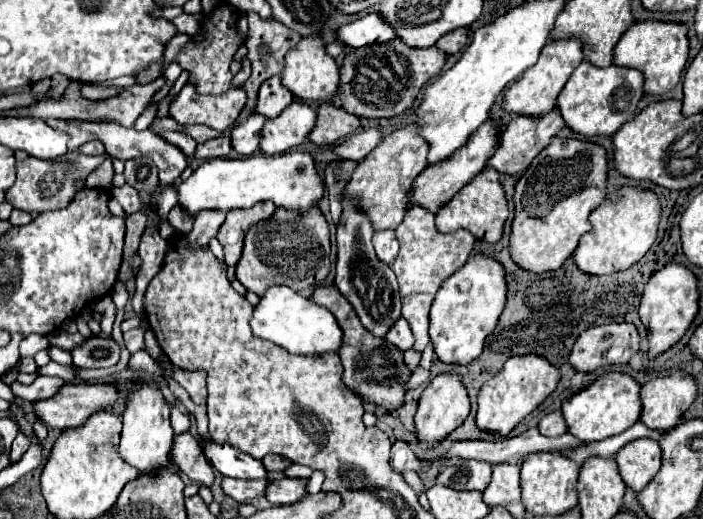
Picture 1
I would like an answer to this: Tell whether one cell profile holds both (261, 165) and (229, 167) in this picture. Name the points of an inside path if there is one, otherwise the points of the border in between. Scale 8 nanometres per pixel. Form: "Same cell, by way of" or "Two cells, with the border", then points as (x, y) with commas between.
Same cell, by way of (245, 168)

